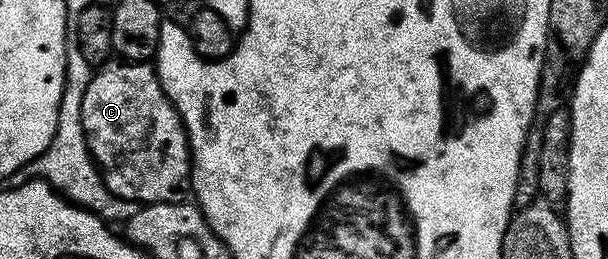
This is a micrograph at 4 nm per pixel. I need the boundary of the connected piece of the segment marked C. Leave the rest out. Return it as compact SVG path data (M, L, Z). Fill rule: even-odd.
M117 58L100 65L87 86L87 94L83 94L83 130L93 163L100 168L105 184L119 198L137 201L141 206L171 204L180 201L184 197L181 195L190 187L189 138L181 115L167 98L152 63Z

